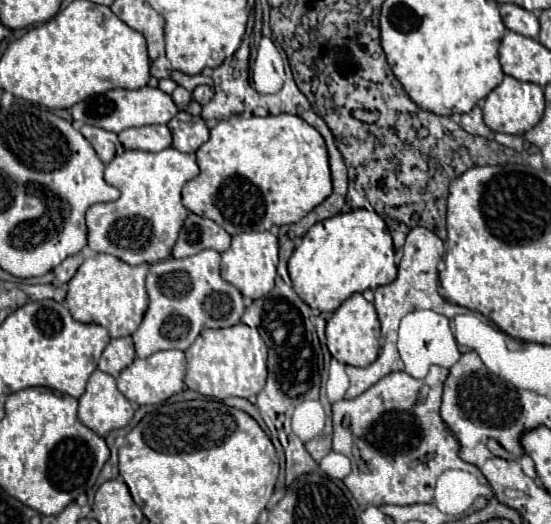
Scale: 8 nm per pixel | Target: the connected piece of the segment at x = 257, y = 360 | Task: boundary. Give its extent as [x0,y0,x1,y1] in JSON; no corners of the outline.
[184,324,267,400]

